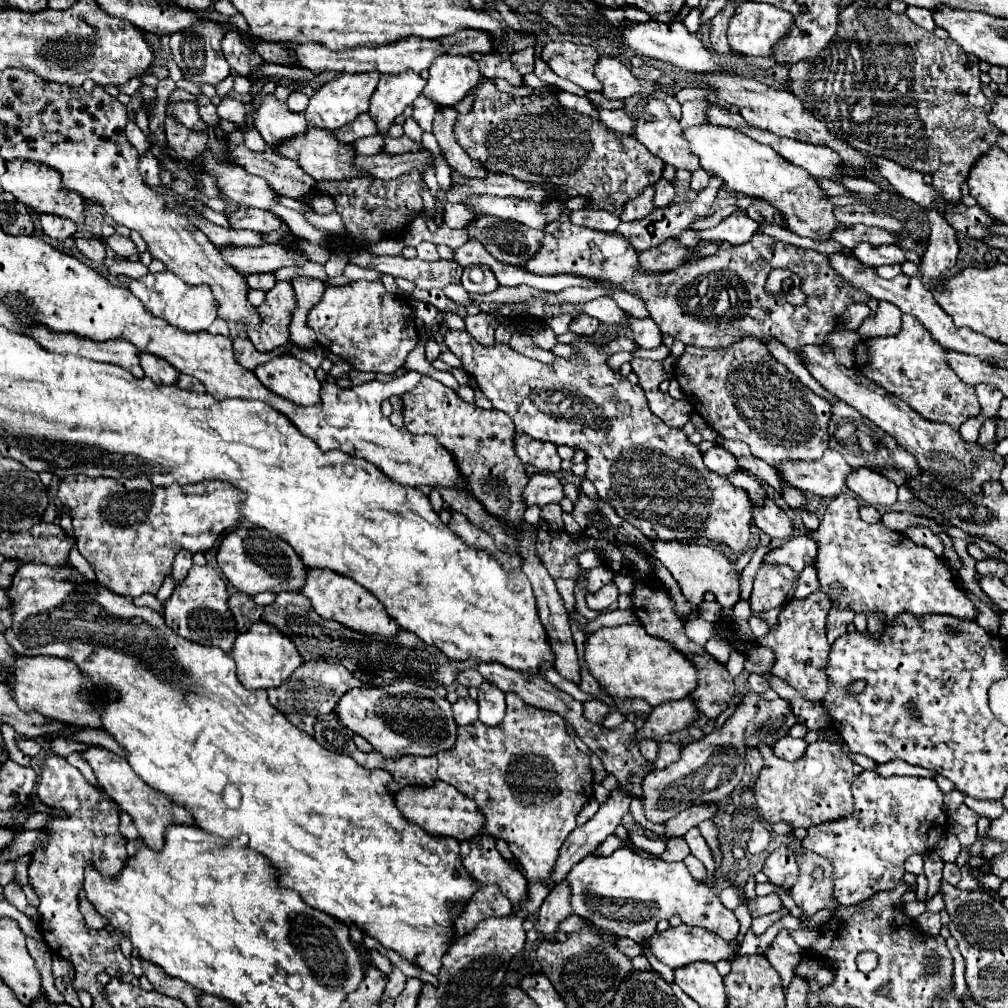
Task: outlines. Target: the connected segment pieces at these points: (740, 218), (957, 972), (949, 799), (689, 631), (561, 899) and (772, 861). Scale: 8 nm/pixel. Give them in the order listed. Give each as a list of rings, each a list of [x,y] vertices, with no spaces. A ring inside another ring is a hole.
[[[734,212],[728,218],[724,218],[718,226],[704,230],[700,238],[720,240],[738,246],[738,244],[746,244],[756,230],[758,230],[758,222],[754,222],[746,212]]]
[[[950,936],[948,940],[948,950],[950,950],[950,954],[952,954],[952,958],[954,958],[954,992],[956,992],[956,996],[962,1000],[962,996],[964,996],[964,992],[966,992],[966,982],[964,982],[964,958],[962,958],[962,954],[960,954],[960,950],[958,950],[958,944],[956,944],[956,940]]]
[[[952,790],[950,794],[946,794],[946,796],[944,796],[944,810],[946,810],[946,814],[954,814],[956,808],[958,808],[962,802],[964,802],[964,796],[960,796],[958,790]]]
[[[694,618],[694,620],[684,622],[684,630],[686,630],[686,636],[700,646],[704,646],[714,636],[712,624],[706,622],[704,618]]]
[[[566,880],[558,884],[556,890],[552,890],[538,912],[538,930],[544,934],[544,940],[556,942],[556,932],[560,924],[572,914],[570,908],[570,888]]]
[[[780,846],[768,856],[762,872],[770,878],[774,886],[782,888],[792,888],[798,880],[798,864],[794,856],[788,852],[788,846]]]

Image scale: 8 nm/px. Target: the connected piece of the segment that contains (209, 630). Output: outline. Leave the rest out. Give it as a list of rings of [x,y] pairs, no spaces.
[[[192,566],[184,582],[178,584],[172,596],[164,602],[164,620],[166,624],[186,640],[204,646],[218,646],[224,652],[232,650],[236,638],[236,622],[226,606],[228,600],[226,580],[210,566]]]

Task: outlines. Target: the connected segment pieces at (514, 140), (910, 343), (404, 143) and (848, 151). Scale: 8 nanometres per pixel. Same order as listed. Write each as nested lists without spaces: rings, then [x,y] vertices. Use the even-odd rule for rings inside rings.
[[[482,82],[476,88],[474,106],[468,114],[460,114],[456,120],[456,140],[466,150],[472,160],[478,160],[488,172],[512,174],[518,180],[526,182],[550,182],[562,184],[566,194],[572,196],[588,196],[592,204],[588,208],[602,208],[620,216],[622,206],[638,196],[644,188],[662,178],[664,162],[652,156],[636,138],[618,136],[608,130],[602,122],[594,122],[590,116],[578,114],[576,110],[568,110],[558,104],[558,100],[550,94],[546,96],[524,96],[512,98],[506,92],[500,92],[492,82]]]
[[[902,316],[902,330],[896,336],[860,340],[854,348],[856,370],[878,382],[882,388],[904,400],[920,416],[932,422],[948,422],[954,428],[980,414],[974,388],[964,384],[948,364],[948,348],[940,348],[932,334],[914,316]]]
[[[400,136],[400,138],[386,138],[384,140],[384,152],[388,154],[406,154],[412,150],[420,150],[420,144],[410,140],[410,136]]]
[[[714,74],[710,78],[704,78],[708,86],[716,88],[716,96],[728,104],[738,106],[740,114],[744,116],[744,120],[752,126],[770,130],[774,134],[780,136],[790,136],[794,140],[804,140],[810,144],[820,144],[820,146],[830,146],[834,152],[838,152],[842,166],[844,168],[852,168],[854,176],[864,176],[864,178],[872,178],[876,164],[872,164],[872,158],[860,150],[854,150],[844,138],[832,134],[824,122],[820,122],[818,118],[814,118],[804,104],[790,92],[784,88],[774,88],[774,86],[766,86],[758,80],[748,80],[748,78],[740,78],[740,76],[732,76],[732,74]]]

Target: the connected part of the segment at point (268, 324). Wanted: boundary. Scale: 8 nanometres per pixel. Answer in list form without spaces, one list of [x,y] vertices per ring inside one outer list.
[[[290,280],[278,282],[268,294],[258,312],[262,314],[264,322],[258,332],[248,330],[248,338],[252,340],[258,352],[270,352],[290,340],[290,320],[296,310],[296,294]]]

